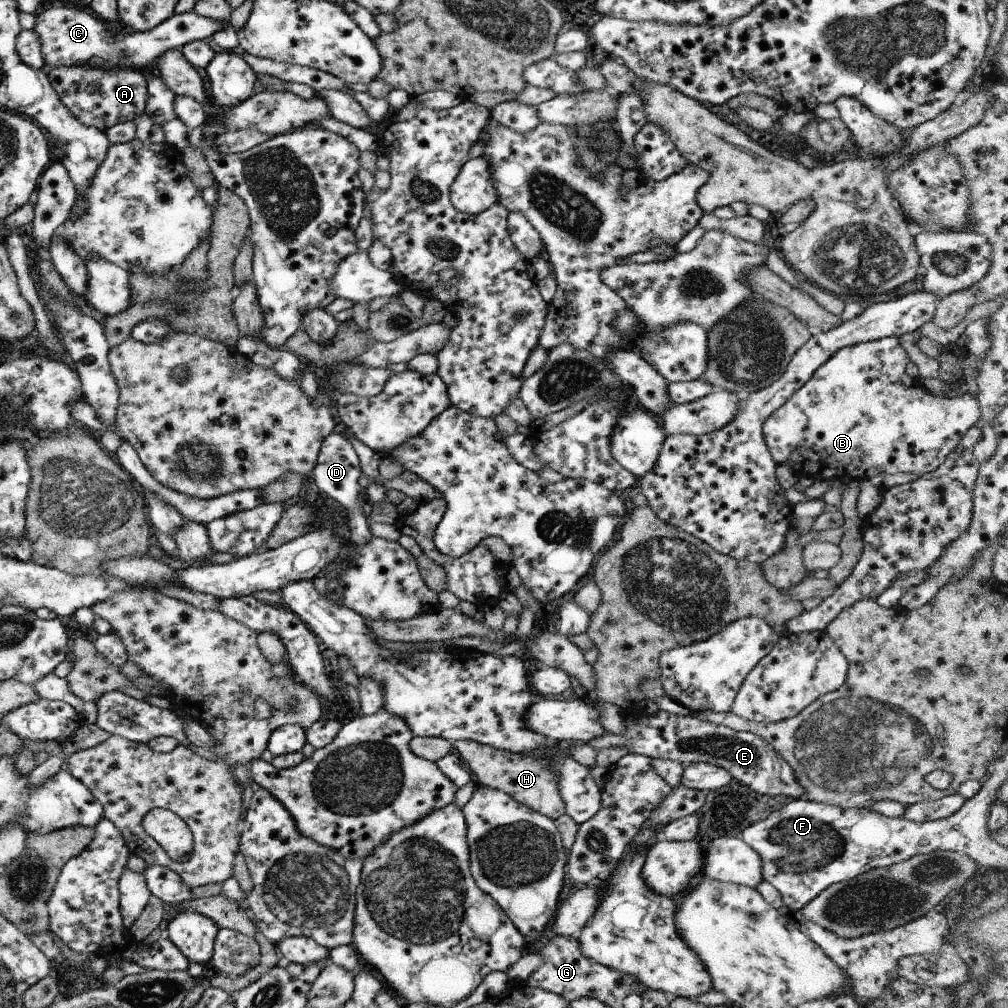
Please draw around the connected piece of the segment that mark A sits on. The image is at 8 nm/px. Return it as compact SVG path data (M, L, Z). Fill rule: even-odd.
M75 64L58 67L48 73L51 85L58 93L64 106L82 123L88 127L96 127L105 132L109 128L143 115L147 105L147 80L144 70L134 67L119 69L103 69L95 66ZM100 80L102 88L98 92L88 92L90 82Z

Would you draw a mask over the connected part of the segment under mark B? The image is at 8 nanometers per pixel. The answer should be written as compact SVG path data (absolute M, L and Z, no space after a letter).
M897 337L842 347L765 420L762 432L771 457L778 465L791 468L799 478L810 477L814 481L860 481L881 472L910 472L921 477L935 471L966 432L978 424L981 412L976 398L968 393L933 396L907 374L909 362Z

